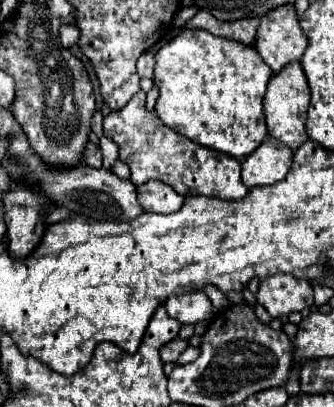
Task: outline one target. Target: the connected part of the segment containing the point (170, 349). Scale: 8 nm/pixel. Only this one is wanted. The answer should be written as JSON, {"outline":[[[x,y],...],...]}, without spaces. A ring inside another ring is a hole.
{"outline":[[[181,338],[171,340],[169,344],[165,344],[165,346],[161,348],[161,362],[163,362],[163,364],[175,362],[185,348],[187,348],[187,340],[181,340]]]}

